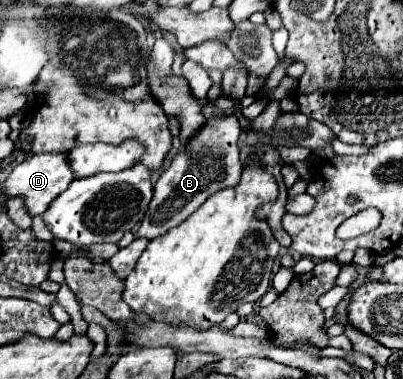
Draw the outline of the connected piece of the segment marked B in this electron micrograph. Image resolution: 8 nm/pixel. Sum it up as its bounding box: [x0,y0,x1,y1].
[136,115,242,239]

